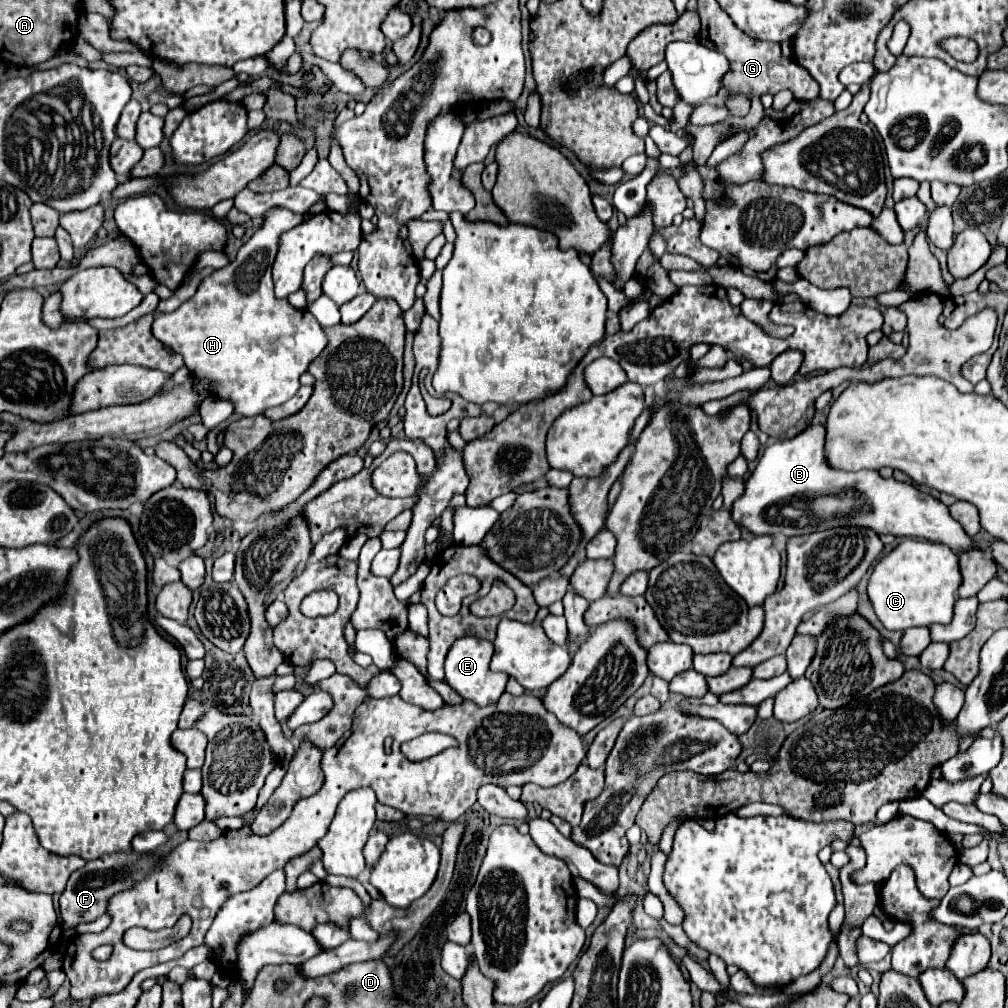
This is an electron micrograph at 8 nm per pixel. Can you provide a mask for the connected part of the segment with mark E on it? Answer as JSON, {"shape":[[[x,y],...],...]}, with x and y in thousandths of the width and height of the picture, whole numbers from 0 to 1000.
{"shape":[[[457,631],[457,633],[453,633],[449,637],[449,641],[445,643],[445,647],[443,647],[441,677],[451,687],[455,687],[461,694],[469,694],[473,700],[491,698],[495,694],[495,690],[501,687],[501,679],[503,679],[503,687],[505,688],[519,688],[521,683],[511,673],[505,673],[503,669],[487,667],[487,663],[485,663],[487,651],[489,651],[489,639],[485,635],[477,635],[477,633],[471,633],[471,631]]]}

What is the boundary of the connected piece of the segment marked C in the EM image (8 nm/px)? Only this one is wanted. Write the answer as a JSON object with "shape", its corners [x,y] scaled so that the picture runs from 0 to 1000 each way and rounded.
{"shape":[[[900,534],[870,558],[862,573],[860,589],[866,597],[870,613],[880,625],[924,621],[928,617],[941,619],[945,615],[945,599],[949,595],[953,575],[951,552],[941,542]]]}

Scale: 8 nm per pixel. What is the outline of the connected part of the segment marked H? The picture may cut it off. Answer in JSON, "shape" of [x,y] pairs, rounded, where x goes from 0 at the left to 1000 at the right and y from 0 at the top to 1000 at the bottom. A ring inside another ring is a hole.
{"shape":[[[271,204],[263,210],[261,224],[237,246],[233,258],[203,276],[189,298],[174,310],[154,310],[150,323],[152,333],[170,347],[178,349],[191,373],[205,373],[213,377],[213,393],[227,395],[235,413],[255,413],[263,405],[285,399],[297,387],[299,371],[305,369],[309,359],[324,343],[320,325],[305,308],[295,308],[285,298],[275,298],[271,294],[269,264],[275,254],[277,234],[299,220],[301,212],[293,212],[281,204]]]}

